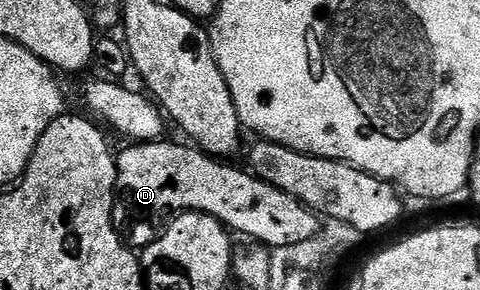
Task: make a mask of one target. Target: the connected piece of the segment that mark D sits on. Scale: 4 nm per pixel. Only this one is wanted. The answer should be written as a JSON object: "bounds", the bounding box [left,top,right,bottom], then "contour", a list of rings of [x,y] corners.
{"bounds":[113,138,323,250],"contour":[[[162,138],[148,142],[133,142],[128,145],[130,148],[116,153],[117,196],[113,199],[113,225],[117,227],[117,233],[130,248],[144,250],[151,242],[158,240],[164,234],[170,220],[182,212],[205,212],[224,224],[230,233],[242,232],[253,239],[250,241],[269,250],[304,242],[322,229],[323,224],[317,213],[312,212],[306,204],[291,198],[291,194],[271,186],[265,180],[260,180],[244,167],[236,168],[233,162],[226,162],[216,156],[210,156],[196,146],[185,144],[172,144],[169,138]]]}

